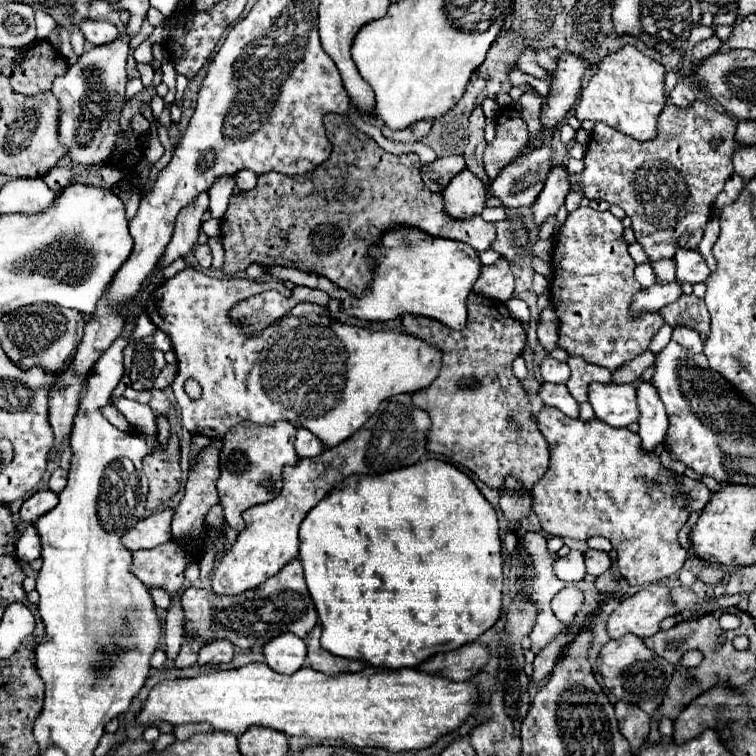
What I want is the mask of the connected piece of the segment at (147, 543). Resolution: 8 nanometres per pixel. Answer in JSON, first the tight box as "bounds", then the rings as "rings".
{"bounds":[122,509,172,551],"rings":[[[164,509],[162,513],[144,517],[122,535],[122,545],[128,551],[150,549],[150,547],[162,545],[172,539],[170,523],[172,523],[172,509]]]}

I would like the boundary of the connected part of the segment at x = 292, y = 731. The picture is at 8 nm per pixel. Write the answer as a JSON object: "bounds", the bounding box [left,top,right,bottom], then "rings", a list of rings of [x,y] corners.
{"bounds":[138,663,480,753],"rings":[[[250,663],[230,671],[212,669],[194,679],[176,679],[158,683],[150,691],[142,713],[138,715],[138,723],[152,725],[158,721],[166,721],[170,725],[182,725],[182,723],[208,721],[214,729],[232,735],[242,735],[248,727],[262,725],[282,731],[288,737],[306,737],[312,743],[336,739],[356,747],[382,747],[386,751],[396,753],[404,749],[426,749],[434,745],[442,735],[452,733],[470,715],[474,715],[476,703],[480,703],[480,695],[472,683],[450,681],[446,677],[428,675],[418,669],[388,671],[368,665],[360,673],[324,675],[310,667],[302,667],[292,675],[280,675],[272,671],[266,663]]]}

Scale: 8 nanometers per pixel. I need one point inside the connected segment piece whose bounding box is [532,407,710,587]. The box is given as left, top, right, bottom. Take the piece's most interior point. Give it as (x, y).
(600, 481)

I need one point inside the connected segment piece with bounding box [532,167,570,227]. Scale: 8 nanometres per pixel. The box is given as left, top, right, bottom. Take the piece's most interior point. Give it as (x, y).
(553, 195)

